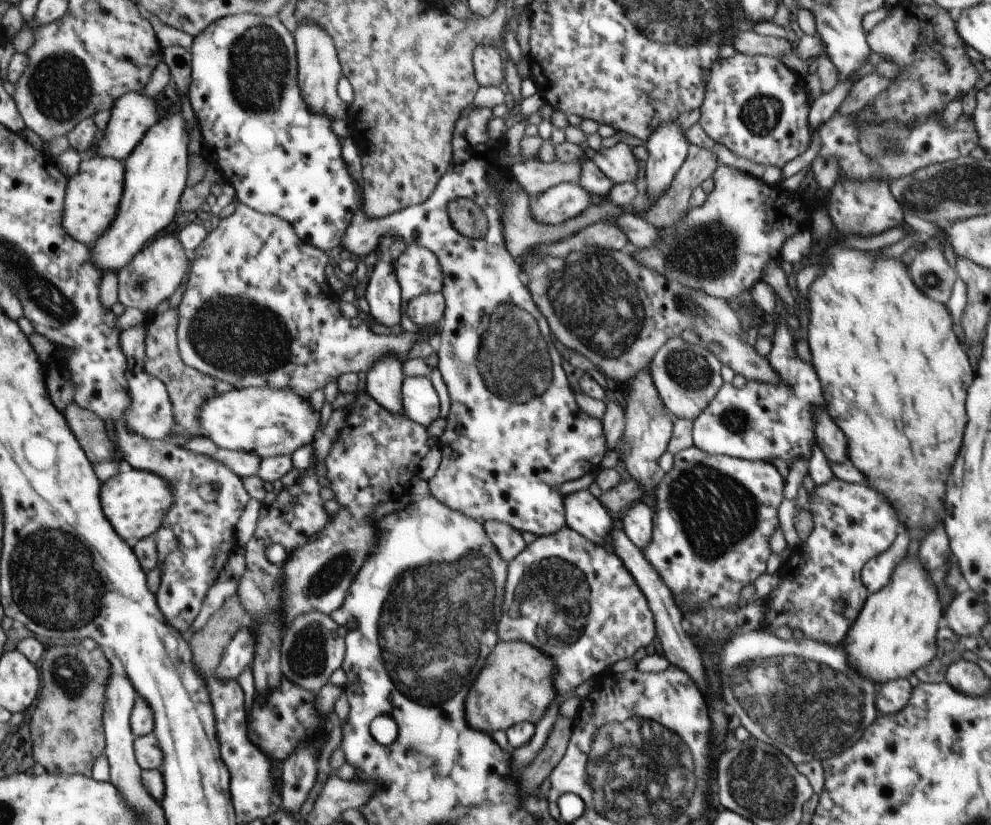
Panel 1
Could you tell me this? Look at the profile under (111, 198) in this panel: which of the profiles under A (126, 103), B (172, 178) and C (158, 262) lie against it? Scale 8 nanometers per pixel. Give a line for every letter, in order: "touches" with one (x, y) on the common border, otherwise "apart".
A: touches (111, 157)
B: touches (117, 206)
C: apart

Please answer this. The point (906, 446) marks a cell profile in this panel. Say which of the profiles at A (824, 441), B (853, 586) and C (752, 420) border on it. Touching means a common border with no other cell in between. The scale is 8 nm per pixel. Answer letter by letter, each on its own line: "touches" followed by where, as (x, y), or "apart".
A: touches (840, 431)
B: touches (887, 501)
C: touches (820, 386)

